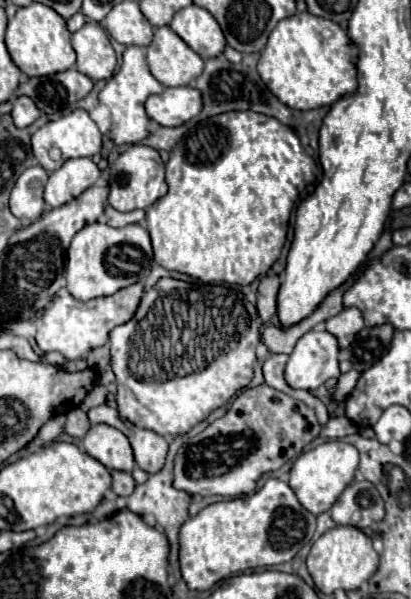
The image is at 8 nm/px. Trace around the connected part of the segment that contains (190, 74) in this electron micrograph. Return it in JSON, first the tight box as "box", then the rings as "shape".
{"box":[147,27,203,87],"shape":[[[157,27],[153,43],[147,47],[147,63],[151,75],[165,87],[185,87],[191,85],[203,71],[203,59],[189,49],[189,45],[173,33],[169,27]]]}

